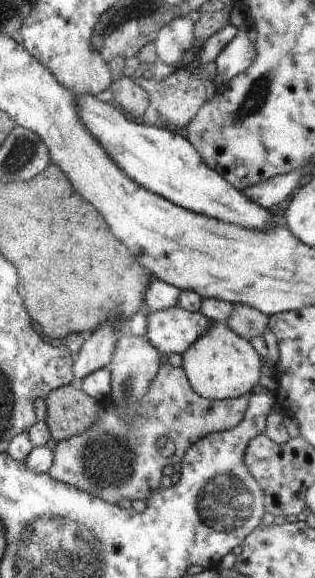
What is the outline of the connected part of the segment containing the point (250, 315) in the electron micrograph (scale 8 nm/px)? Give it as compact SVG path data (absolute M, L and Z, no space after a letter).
M233 304L227 326L249 342L269 327L269 316L244 304Z

